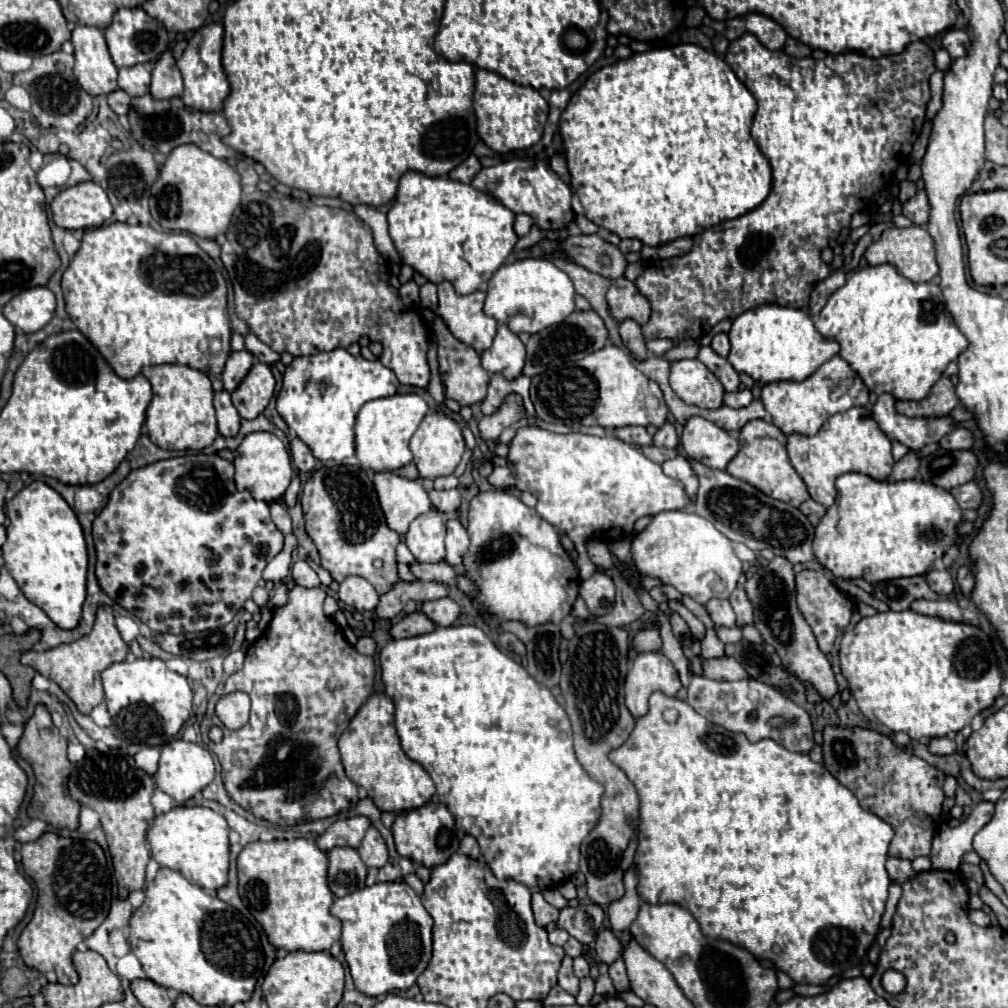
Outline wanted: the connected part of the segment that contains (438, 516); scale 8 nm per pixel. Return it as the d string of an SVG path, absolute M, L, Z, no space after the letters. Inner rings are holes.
M437 508L417 516L405 534L405 544L417 562L441 562L445 558L445 524L449 516Z

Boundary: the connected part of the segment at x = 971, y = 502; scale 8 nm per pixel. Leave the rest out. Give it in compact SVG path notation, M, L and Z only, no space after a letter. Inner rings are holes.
M971 480L963 486L951 488L951 492L957 498L957 502L961 504L961 508L979 508L983 504L983 492L975 480Z

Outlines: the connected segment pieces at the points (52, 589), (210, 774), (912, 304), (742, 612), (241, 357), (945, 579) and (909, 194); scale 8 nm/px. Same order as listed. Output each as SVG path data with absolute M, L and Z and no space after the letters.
M31 482L27 488L23 488L13 500L7 502L7 516L11 520L11 526L7 528L7 542L3 544L3 560L9 570L9 574L17 580L21 592L37 604L59 628L71 630L81 622L81 606L85 602L85 582L87 582L87 544L83 536L83 528L71 510L71 506L61 498L59 492L55 492L45 482Z
M181 738L171 740L171 742L167 742L163 746L161 760L159 760L159 770L155 774L155 784L165 794L169 794L171 798L175 798L179 804L187 802L197 792L201 792L213 778L215 778L215 764L213 764L213 756L209 754L207 748L203 748L199 744L185 742Z
M891 264L853 272L845 286L831 294L815 320L815 328L841 344L839 356L851 364L871 392L889 392L897 400L925 398L947 364L969 348L969 340L945 308L939 284L933 280L915 284Z
M739 586L731 596L729 602L737 614L737 628L743 628L747 624L753 624L753 604L745 592L743 586Z
M247 350L231 352L231 356L229 356L227 364L225 364L225 370L223 370L223 374L221 374L227 392L237 390L237 386L241 384L241 380L247 376L249 368L253 366L253 362L255 362L255 358L253 358L253 354L247 352Z
M929 570L927 574L925 574L925 580L927 580L927 584L929 584L929 588L933 590L933 592L937 592L939 596L947 596L949 592L953 592L953 588L955 588L955 584L953 584L953 578L951 578L951 574L947 572L947 570Z
M901 180L901 182L899 182L899 194L897 194L897 198L899 198L901 202L907 202L909 198L913 198L913 196L915 196L915 192L917 192L915 182Z

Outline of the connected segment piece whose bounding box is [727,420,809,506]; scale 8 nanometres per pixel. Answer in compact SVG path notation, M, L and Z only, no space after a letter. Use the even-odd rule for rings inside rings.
M751 420L749 424L743 426L739 434L739 444L741 444L739 454L727 466L727 472L731 476L745 480L747 484L753 484L757 490L785 504L799 506L801 502L809 500L809 492L807 492L803 478L797 474L797 470L789 462L787 448L785 448L787 438L775 424L765 422L765 420Z

